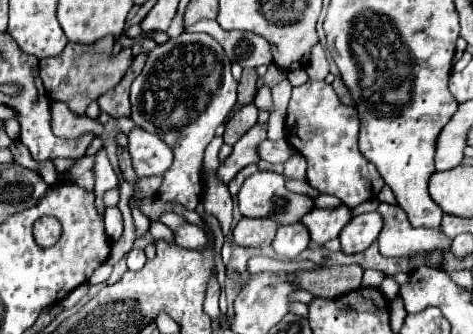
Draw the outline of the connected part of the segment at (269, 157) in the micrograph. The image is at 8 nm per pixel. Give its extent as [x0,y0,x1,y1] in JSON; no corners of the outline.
[257,139,293,163]

